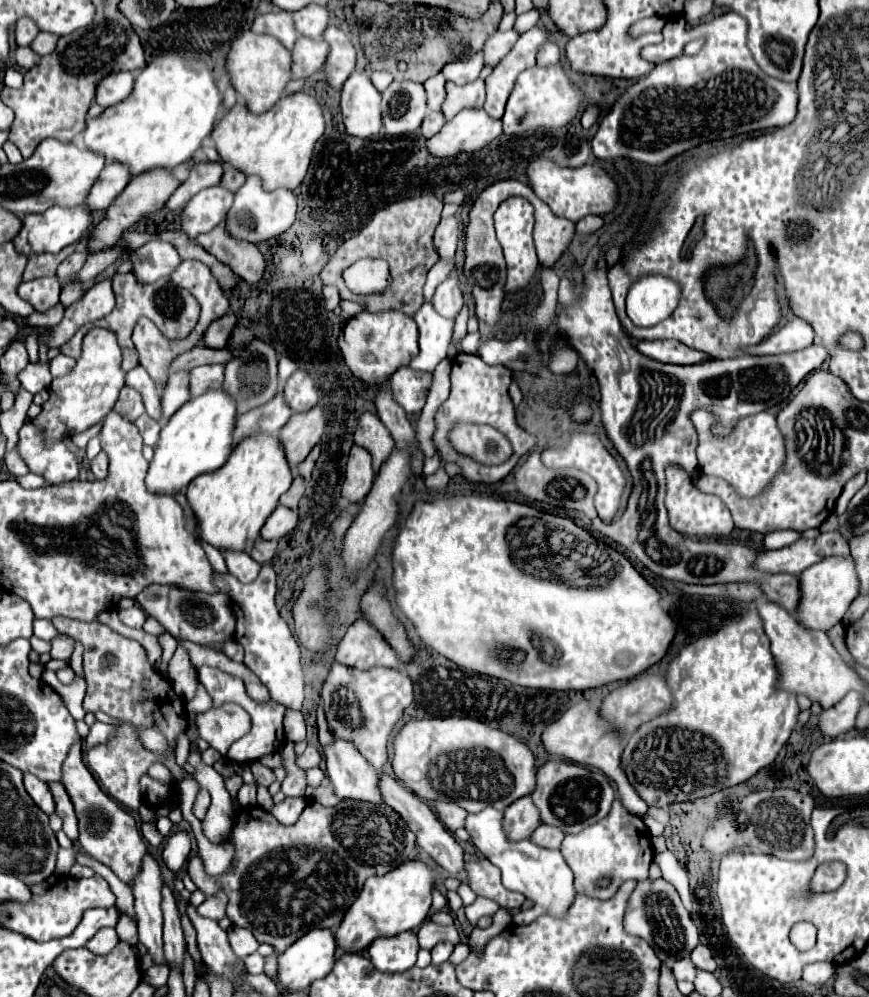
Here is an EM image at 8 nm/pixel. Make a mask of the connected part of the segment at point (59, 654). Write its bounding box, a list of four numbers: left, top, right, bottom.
[50,635,74,659]

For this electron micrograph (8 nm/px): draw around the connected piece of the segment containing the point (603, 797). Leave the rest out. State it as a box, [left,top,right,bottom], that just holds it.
[532,759,614,835]

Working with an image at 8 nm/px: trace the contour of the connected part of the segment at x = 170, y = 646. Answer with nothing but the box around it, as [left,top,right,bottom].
[158,631,176,663]

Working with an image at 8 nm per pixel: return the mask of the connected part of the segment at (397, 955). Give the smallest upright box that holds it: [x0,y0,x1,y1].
[368,931,418,973]

